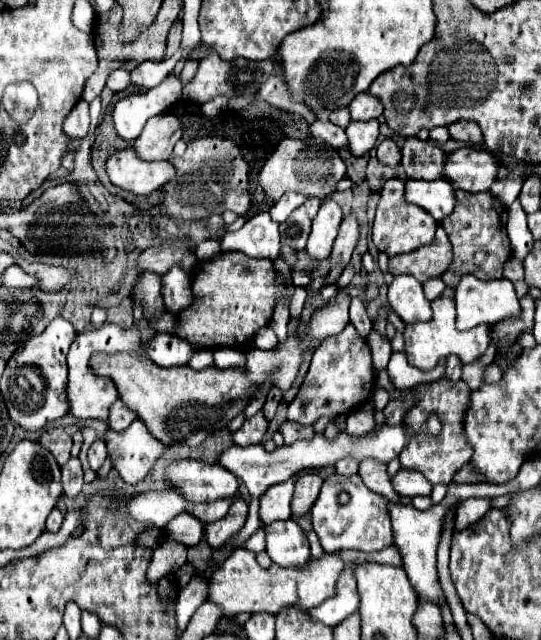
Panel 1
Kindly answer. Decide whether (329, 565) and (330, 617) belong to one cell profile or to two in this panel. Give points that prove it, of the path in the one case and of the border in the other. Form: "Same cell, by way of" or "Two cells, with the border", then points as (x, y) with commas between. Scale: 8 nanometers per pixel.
Two cells, with the border (305, 611), (314, 608), (314, 606), (319, 606), (324, 600), (334, 596), (339, 573), (342, 572), (345, 564)

